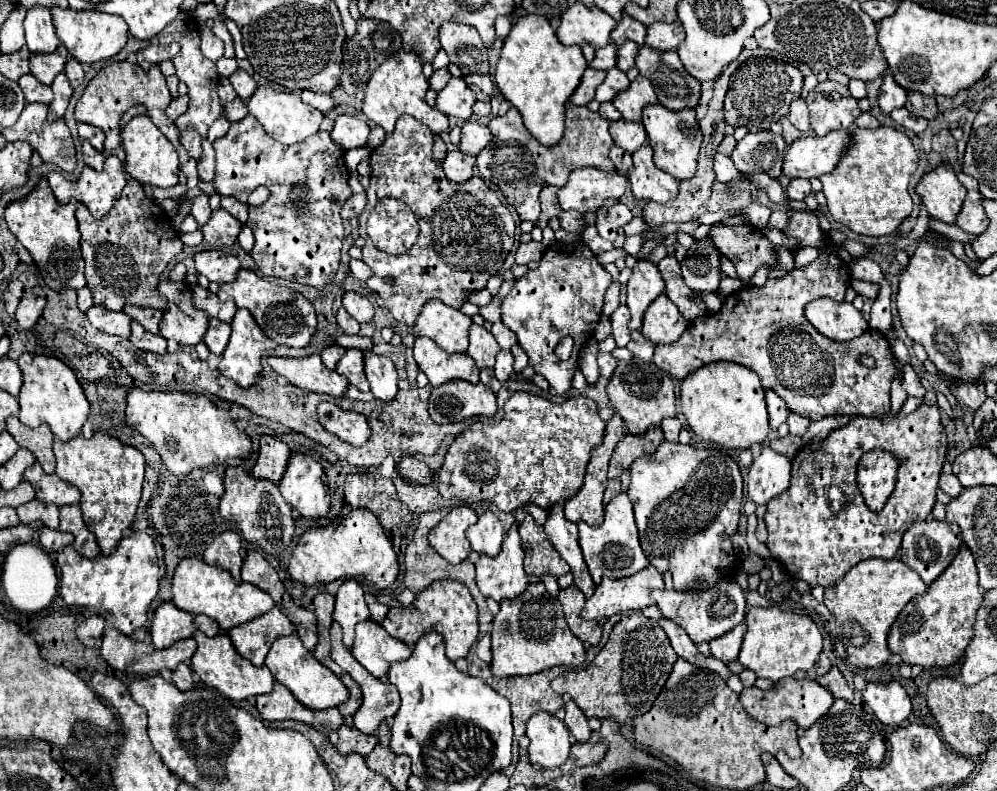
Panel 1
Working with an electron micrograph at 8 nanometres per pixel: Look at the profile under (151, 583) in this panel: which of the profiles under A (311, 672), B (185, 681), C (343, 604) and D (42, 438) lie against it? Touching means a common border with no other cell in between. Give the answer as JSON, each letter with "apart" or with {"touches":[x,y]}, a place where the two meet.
{"A":"apart","B":"apart","C":"apart","D":"apart"}

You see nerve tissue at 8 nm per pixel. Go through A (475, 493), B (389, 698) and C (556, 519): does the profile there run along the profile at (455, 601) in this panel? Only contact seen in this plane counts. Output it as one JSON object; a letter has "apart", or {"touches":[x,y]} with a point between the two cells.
{"A":"apart","B":"apart","C":"apart"}

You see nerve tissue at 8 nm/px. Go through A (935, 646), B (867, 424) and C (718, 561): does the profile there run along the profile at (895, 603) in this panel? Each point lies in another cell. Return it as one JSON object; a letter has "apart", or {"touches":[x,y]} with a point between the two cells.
{"A":{"touches":[895,619]},"B":{"touches":[859,563]},"C":"apart"}

